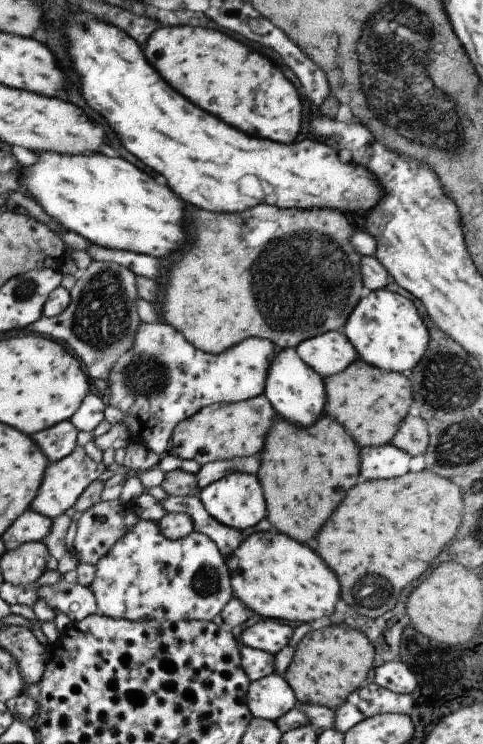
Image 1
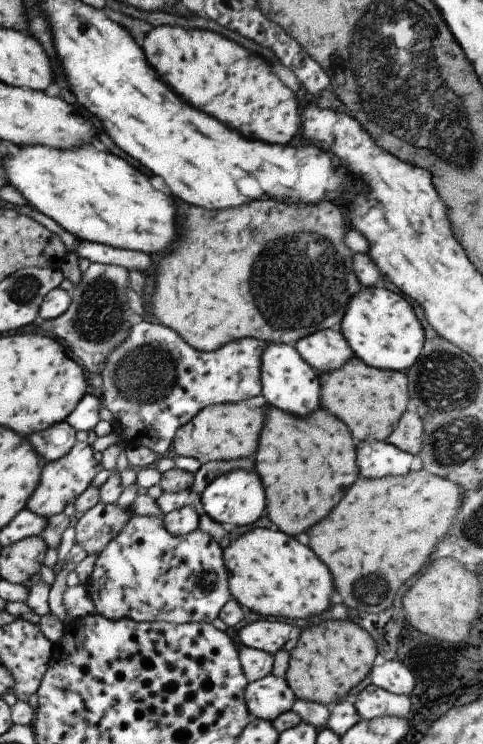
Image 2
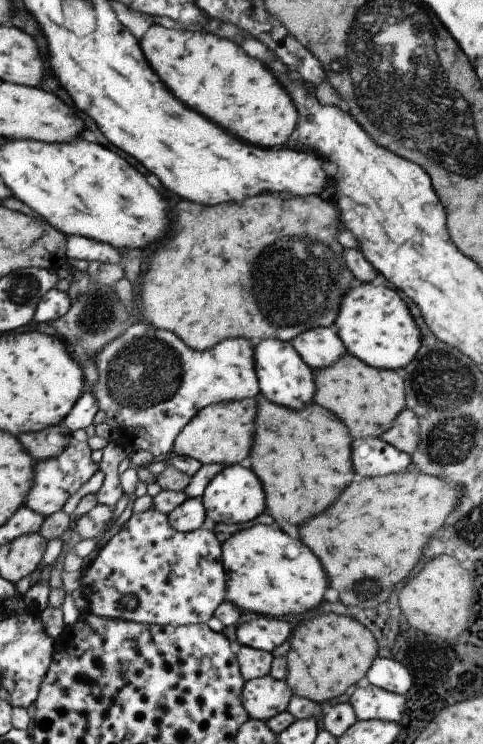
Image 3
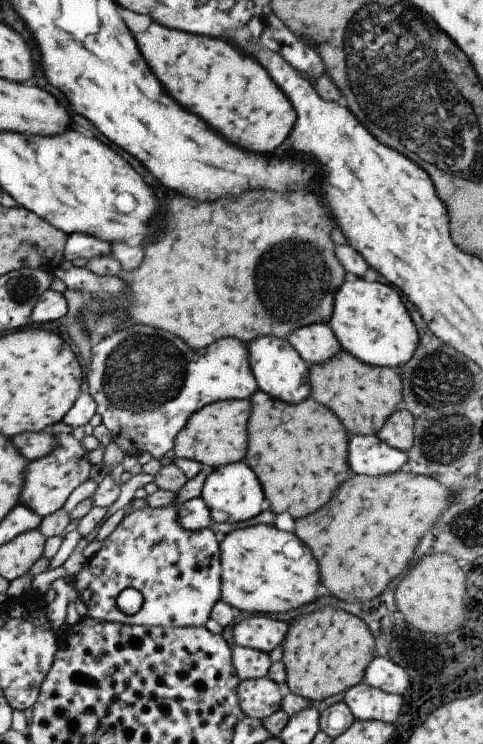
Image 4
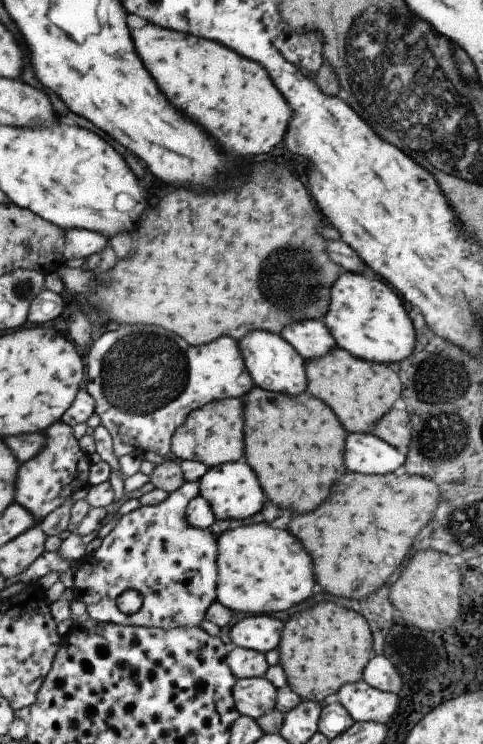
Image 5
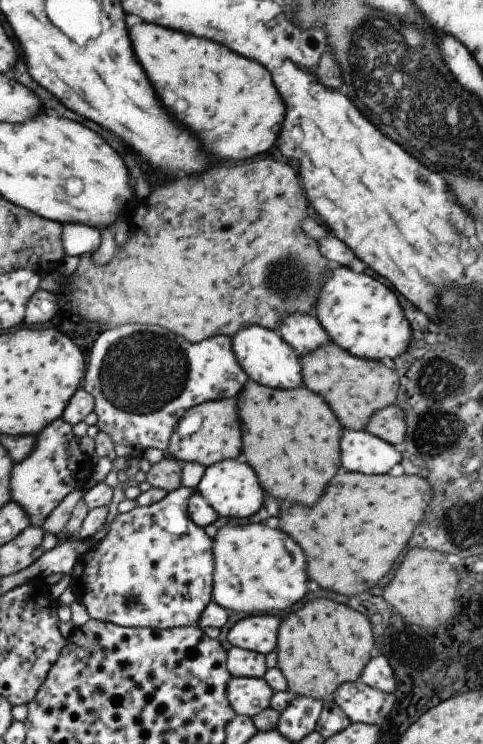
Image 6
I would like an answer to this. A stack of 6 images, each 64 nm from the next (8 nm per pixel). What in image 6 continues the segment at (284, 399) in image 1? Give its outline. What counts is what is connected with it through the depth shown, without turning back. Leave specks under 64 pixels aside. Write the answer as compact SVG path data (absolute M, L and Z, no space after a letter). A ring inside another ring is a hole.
M245 326L232 337L231 348L237 364L244 370L249 381L273 388L299 388L302 385L299 356L278 334L277 330L267 330L262 326Z

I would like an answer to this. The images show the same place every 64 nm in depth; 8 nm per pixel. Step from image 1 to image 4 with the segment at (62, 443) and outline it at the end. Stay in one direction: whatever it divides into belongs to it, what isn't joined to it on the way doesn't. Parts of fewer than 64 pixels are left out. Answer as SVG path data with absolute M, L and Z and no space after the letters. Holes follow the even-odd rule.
M49 428L34 433L19 433L9 440L27 461L47 456L47 453L57 446L57 440Z

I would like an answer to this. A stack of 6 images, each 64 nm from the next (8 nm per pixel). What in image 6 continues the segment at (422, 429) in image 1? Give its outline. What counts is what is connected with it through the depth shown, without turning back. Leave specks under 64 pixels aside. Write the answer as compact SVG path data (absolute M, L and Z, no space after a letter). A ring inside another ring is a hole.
M389 405L377 410L365 426L365 431L378 436L387 444L396 448L402 447L405 442L405 414L403 408Z

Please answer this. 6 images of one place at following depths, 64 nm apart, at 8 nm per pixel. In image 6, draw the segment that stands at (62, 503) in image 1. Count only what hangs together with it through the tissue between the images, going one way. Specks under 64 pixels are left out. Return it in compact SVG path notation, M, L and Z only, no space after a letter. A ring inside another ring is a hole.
M61 417L56 418L35 435L35 444L29 456L13 463L9 478L10 500L21 506L31 525L43 526L47 515L69 492L85 489L90 477L83 469L85 460L87 455L81 452L79 439L73 435L71 426L65 424Z

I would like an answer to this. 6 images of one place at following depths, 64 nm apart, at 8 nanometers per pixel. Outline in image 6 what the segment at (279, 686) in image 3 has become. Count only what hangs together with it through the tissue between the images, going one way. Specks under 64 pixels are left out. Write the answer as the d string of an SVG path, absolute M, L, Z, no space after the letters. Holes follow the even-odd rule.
M231 677L225 686L225 696L235 715L249 718L269 707L269 698L273 690L263 678Z

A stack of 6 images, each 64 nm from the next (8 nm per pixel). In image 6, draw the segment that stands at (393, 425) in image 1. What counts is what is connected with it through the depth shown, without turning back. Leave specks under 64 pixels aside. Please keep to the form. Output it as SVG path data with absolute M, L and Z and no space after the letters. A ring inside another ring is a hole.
M331 341L327 342L325 346L319 346L311 354L300 356L299 366L301 366L302 384L307 387L307 390L318 394L325 400L343 429L365 431L369 417L372 417L377 410L381 410L381 408L385 408L395 401L395 394L397 394L397 376L395 376L393 370L389 372L389 368L383 366L381 362L353 356Z

